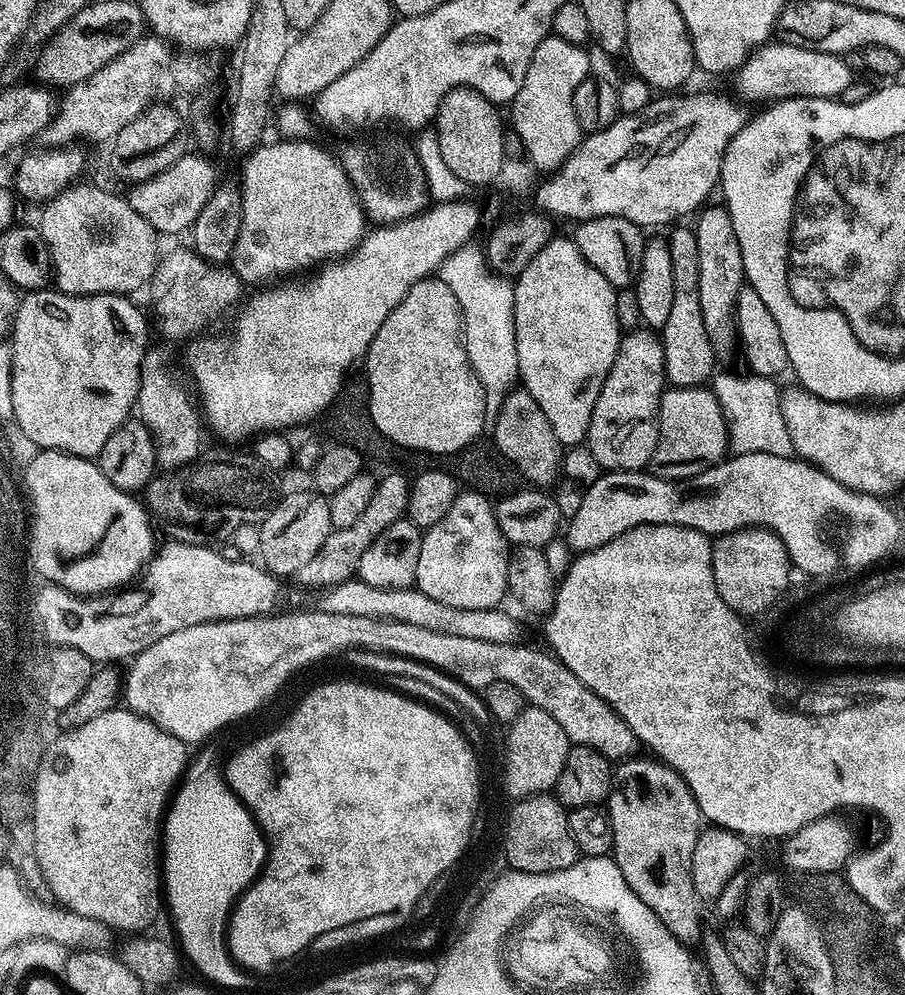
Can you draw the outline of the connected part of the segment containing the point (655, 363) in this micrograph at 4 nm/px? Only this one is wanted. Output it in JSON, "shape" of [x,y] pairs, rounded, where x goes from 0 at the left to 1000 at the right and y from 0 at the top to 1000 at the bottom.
{"shape":[[[701,332],[685,343],[683,356],[678,356],[678,368],[665,384],[665,396],[656,404],[656,416],[652,416],[648,449],[661,460],[664,471],[677,474],[706,474],[720,465],[720,457],[729,439],[729,397],[736,393],[734,377],[734,348],[716,332]]]}

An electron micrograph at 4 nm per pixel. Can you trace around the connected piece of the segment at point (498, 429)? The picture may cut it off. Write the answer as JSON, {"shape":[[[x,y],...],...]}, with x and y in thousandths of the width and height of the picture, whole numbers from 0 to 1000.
{"shape":[[[577,388],[567,389],[557,399],[546,425],[543,427],[543,441],[558,460],[570,469],[571,474],[588,488],[606,488],[610,481],[621,474],[621,447],[612,440],[612,431],[599,416],[599,408],[586,400]]]}

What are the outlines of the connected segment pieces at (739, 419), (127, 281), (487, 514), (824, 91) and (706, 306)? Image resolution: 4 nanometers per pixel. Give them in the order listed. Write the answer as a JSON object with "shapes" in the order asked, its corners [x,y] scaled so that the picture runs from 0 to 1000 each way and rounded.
{"shapes":[[[[792,375],[785,386],[803,420],[808,451],[815,456],[846,455],[861,459],[876,457],[876,444],[867,422],[866,398],[857,386],[860,384],[852,379],[821,377]]],[[[85,184],[76,187],[57,198],[48,206],[44,213],[42,232],[51,243],[53,254],[57,260],[56,280],[63,293],[72,293],[78,297],[103,297],[104,295],[147,295],[155,288],[162,286],[170,274],[179,256],[179,248],[175,235],[152,211],[141,206],[136,196],[127,197],[115,189],[105,189],[102,185]]],[[[509,493],[502,509],[465,538],[459,590],[480,605],[510,609],[510,613],[537,613],[549,610],[561,595],[564,548],[550,533],[545,504],[534,494]]],[[[850,42],[836,49],[817,68],[817,76],[819,90],[843,103],[872,101],[878,96],[918,101],[928,97],[930,90],[944,82],[944,73],[935,66],[930,56],[891,50],[886,46],[873,46],[865,42]]],[[[796,203],[786,205],[775,208],[767,217],[767,232],[771,239],[771,304],[776,304],[776,324],[780,324],[780,336],[788,340],[808,339],[813,299],[824,285],[822,264],[803,208]]]]}

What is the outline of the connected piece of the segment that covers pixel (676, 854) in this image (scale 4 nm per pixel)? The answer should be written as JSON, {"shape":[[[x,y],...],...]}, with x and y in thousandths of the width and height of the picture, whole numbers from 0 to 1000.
{"shape":[[[724,762],[703,763],[691,763],[680,773],[678,791],[670,805],[672,825],[676,827],[674,859],[687,874],[692,890],[727,919],[743,941],[752,947],[769,945],[776,914],[765,881],[767,850],[776,835],[771,806],[767,806],[762,790],[739,768]]]}

